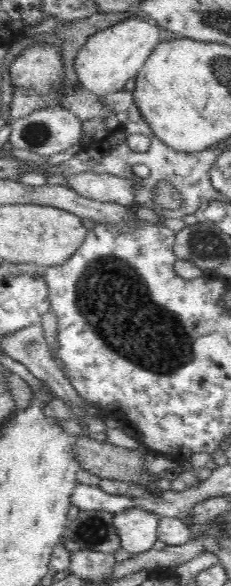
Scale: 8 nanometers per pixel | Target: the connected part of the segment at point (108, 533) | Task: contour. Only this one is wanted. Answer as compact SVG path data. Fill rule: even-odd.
M81 511L68 525L65 535L73 543L77 543L81 550L113 554L121 549L120 539L114 526L114 516L110 513Z

